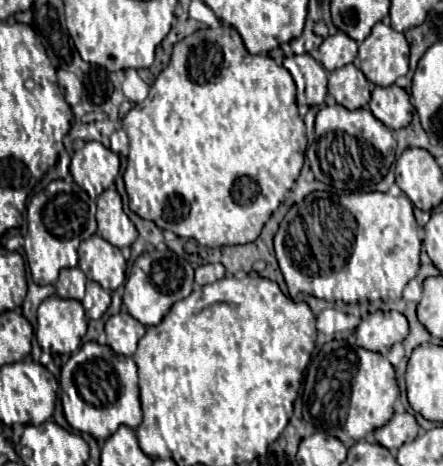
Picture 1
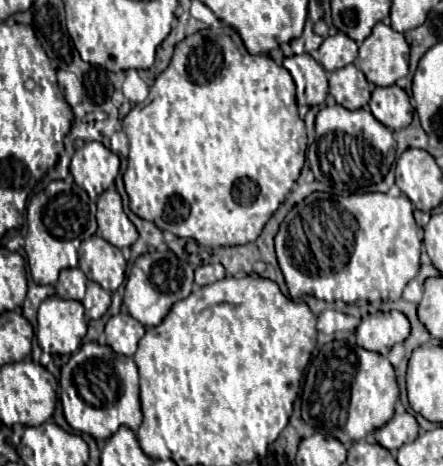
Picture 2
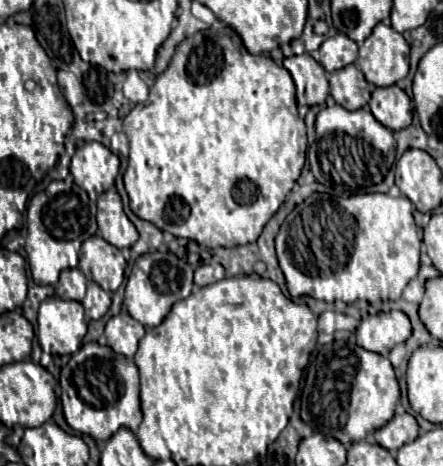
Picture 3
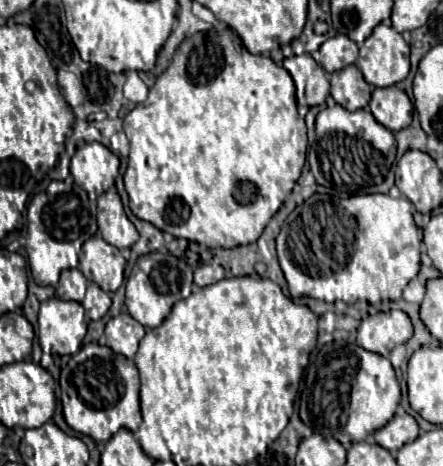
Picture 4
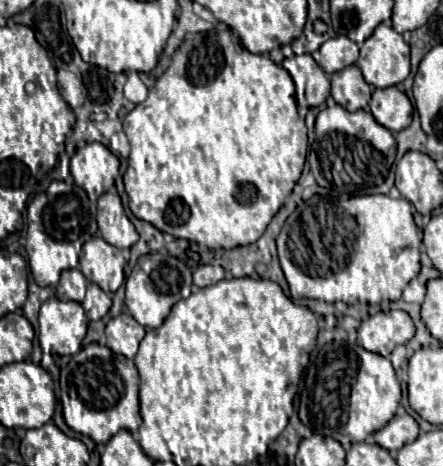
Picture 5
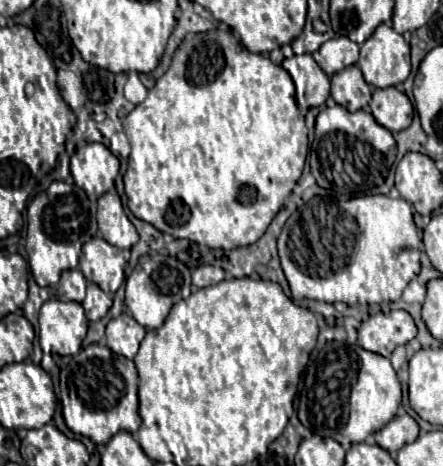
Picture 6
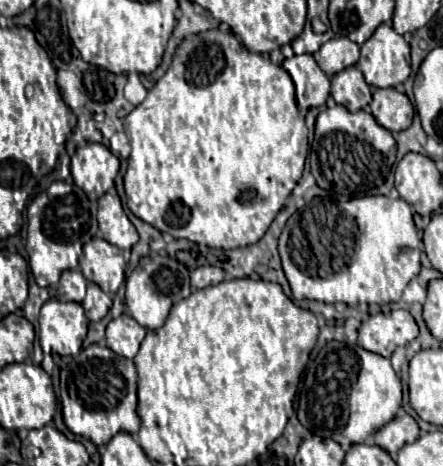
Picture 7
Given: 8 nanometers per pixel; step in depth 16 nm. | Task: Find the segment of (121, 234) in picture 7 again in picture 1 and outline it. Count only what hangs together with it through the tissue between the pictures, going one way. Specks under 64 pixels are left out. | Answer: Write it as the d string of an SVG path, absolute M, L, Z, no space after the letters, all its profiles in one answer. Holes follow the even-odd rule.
M104 190L98 196L98 230L104 240L108 240L116 248L132 246L138 238L138 232L126 212L122 210L122 200L116 190Z

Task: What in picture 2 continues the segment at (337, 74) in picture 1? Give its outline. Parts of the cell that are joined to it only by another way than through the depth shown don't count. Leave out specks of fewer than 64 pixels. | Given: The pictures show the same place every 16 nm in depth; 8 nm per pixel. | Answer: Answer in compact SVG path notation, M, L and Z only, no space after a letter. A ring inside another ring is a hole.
M348 64L332 72L328 82L330 82L330 94L346 110L364 108L370 100L372 86L366 82L364 74L354 64Z

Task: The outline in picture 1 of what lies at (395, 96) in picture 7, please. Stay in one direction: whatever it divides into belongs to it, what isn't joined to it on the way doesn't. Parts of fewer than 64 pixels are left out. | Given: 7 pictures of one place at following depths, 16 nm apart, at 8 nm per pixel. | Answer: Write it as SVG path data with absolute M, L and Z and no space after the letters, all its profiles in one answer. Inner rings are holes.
M396 84L388 88L376 86L372 90L370 110L384 126L392 130L408 126L412 122L412 112L414 112L410 104L410 96Z

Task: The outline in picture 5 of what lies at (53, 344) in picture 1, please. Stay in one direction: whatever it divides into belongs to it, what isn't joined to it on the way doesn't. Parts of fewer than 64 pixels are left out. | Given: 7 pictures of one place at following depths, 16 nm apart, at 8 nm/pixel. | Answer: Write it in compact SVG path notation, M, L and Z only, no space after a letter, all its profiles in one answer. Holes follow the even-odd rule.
M46 300L40 308L38 340L44 354L76 354L86 336L88 318L78 302Z

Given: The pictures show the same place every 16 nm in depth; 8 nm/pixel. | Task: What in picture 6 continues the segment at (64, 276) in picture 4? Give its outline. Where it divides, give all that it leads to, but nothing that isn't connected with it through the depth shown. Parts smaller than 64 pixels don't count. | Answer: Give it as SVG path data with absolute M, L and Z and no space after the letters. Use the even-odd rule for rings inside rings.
M64 270L56 288L56 296L62 302L74 300L74 302L82 302L86 294L86 280L82 276L80 270Z

